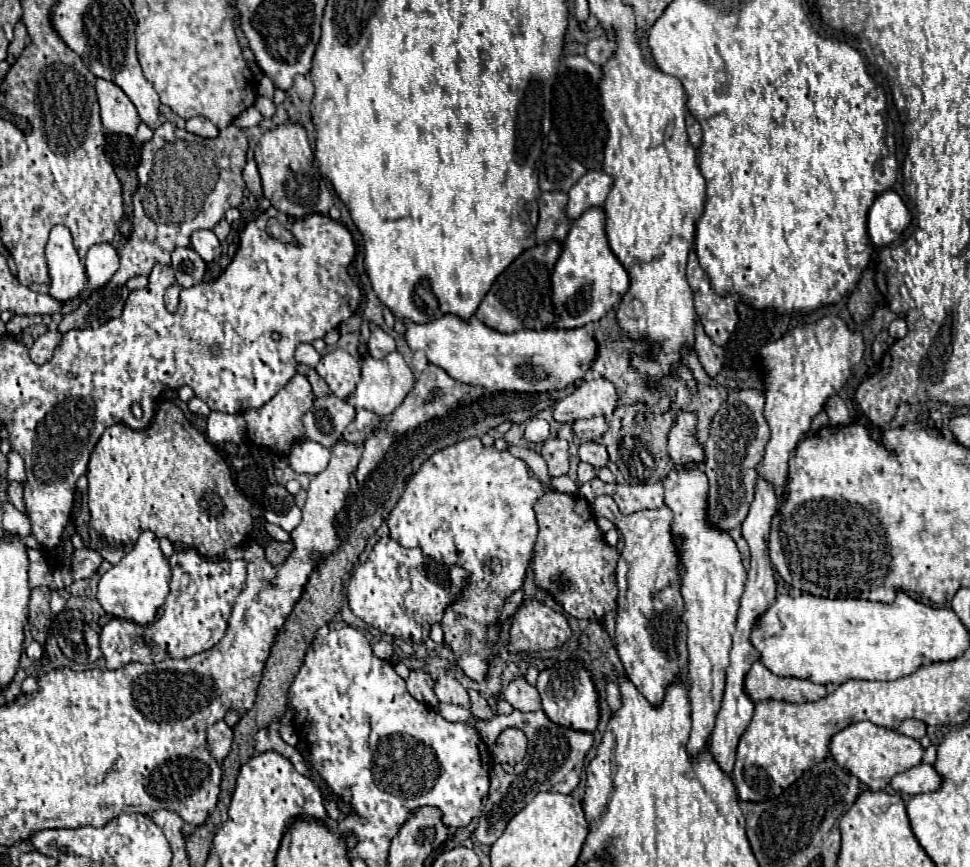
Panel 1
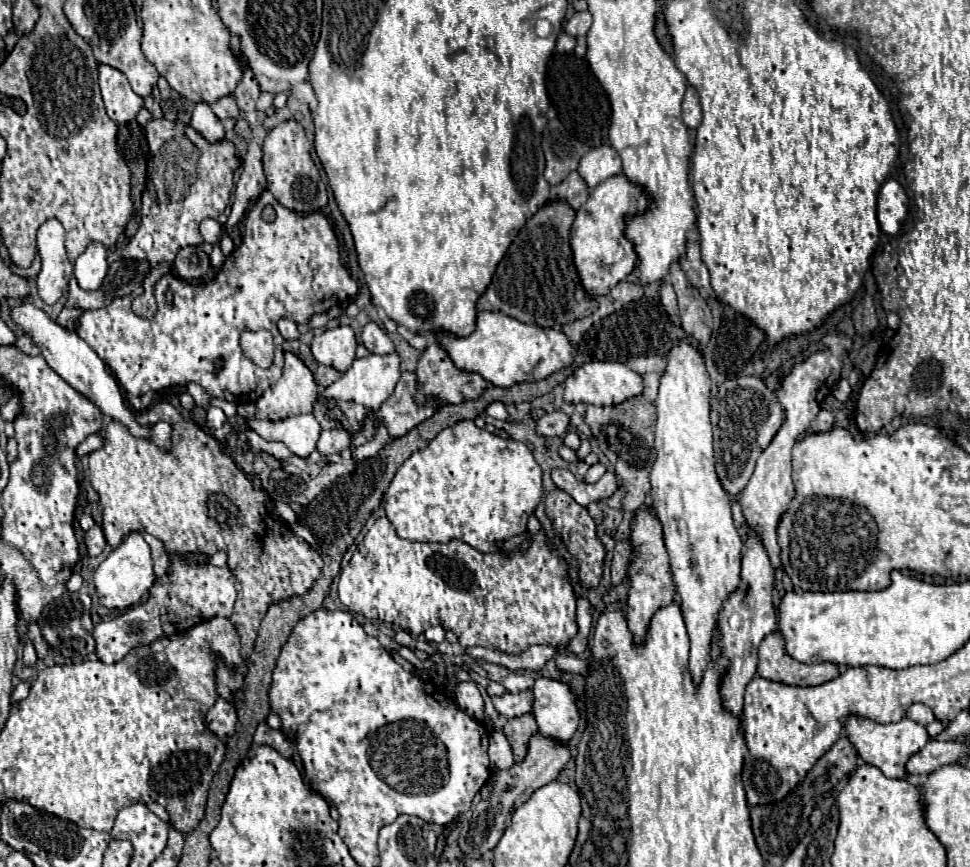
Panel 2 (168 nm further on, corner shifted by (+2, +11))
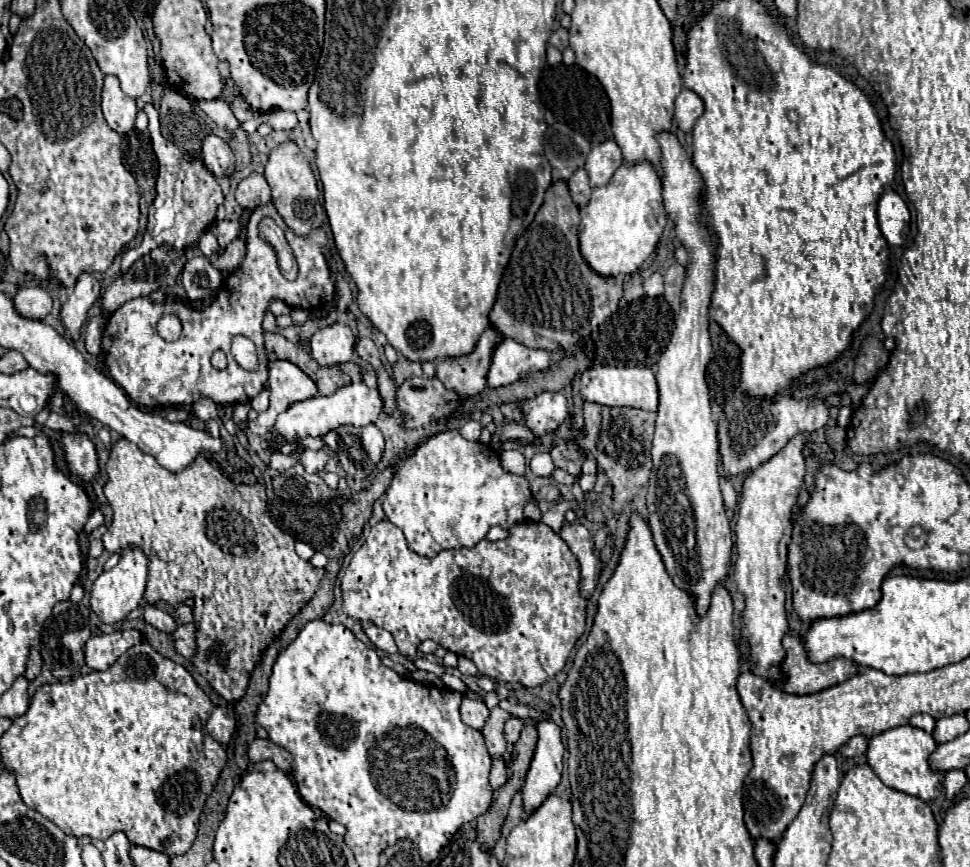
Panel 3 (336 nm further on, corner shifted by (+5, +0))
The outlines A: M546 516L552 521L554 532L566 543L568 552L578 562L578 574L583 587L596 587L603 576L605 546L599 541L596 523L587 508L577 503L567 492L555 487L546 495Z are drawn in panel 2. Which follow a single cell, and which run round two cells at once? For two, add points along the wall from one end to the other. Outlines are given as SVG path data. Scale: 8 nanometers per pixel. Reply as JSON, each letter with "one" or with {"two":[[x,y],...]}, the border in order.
{"A":"one"}

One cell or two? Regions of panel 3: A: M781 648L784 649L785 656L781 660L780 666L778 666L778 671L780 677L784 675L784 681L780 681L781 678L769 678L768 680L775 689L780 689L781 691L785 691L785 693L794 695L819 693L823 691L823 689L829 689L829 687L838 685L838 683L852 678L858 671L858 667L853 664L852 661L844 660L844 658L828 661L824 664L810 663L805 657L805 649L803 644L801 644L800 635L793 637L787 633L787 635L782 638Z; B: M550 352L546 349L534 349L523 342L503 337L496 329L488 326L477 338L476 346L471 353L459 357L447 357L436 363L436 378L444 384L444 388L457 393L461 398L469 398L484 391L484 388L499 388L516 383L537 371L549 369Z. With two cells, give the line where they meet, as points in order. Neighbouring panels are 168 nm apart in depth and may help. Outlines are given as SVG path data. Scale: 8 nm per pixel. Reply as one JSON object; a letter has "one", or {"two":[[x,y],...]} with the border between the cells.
{"A":"one","B":{"two":[[502,336],[490,353],[490,360],[485,375],[487,386]]}}

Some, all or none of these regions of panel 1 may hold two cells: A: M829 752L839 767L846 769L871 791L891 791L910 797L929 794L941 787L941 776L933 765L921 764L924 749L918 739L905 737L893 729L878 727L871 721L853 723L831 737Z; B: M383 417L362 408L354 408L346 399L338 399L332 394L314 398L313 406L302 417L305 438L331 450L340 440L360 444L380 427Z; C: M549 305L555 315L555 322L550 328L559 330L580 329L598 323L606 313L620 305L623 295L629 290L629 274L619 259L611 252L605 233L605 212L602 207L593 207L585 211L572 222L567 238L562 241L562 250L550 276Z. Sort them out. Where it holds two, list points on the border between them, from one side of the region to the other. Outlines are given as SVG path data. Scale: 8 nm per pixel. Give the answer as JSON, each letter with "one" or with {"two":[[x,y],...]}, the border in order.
{"A":{"two":[[920,764],[899,772],[890,781],[889,788]]},"B":{"two":[[356,408],[354,417],[342,432],[342,439]]},"C":"one"}

